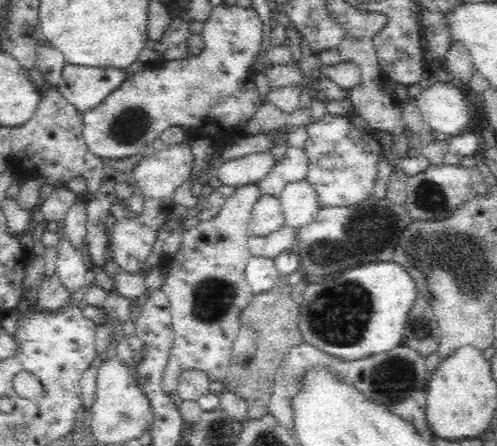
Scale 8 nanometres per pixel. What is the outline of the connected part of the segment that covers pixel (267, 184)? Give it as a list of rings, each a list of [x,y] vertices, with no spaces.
[[[289,147],[271,166],[269,172],[252,185],[259,196],[276,196],[287,182],[302,179],[306,167],[306,157],[301,149]]]

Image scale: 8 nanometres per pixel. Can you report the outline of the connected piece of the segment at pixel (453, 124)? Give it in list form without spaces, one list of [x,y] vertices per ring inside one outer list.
[[[436,83],[426,87],[415,103],[421,110],[426,127],[436,134],[446,134],[454,139],[466,131],[470,122],[465,92],[457,86]]]

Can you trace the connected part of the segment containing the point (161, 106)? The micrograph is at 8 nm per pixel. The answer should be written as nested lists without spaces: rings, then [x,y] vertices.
[[[222,3],[213,6],[208,20],[202,26],[200,34],[204,48],[196,58],[168,61],[159,69],[143,68],[134,76],[127,76],[126,82],[114,90],[101,105],[82,114],[82,134],[87,149],[94,155],[106,161],[122,159],[132,156],[148,145],[153,139],[159,137],[161,130],[166,126],[178,124],[186,128],[207,127],[233,128],[240,118],[248,118],[261,106],[256,90],[246,88],[252,84],[253,73],[250,71],[251,63],[261,48],[262,28],[264,22],[260,12],[250,5],[239,7]]]

